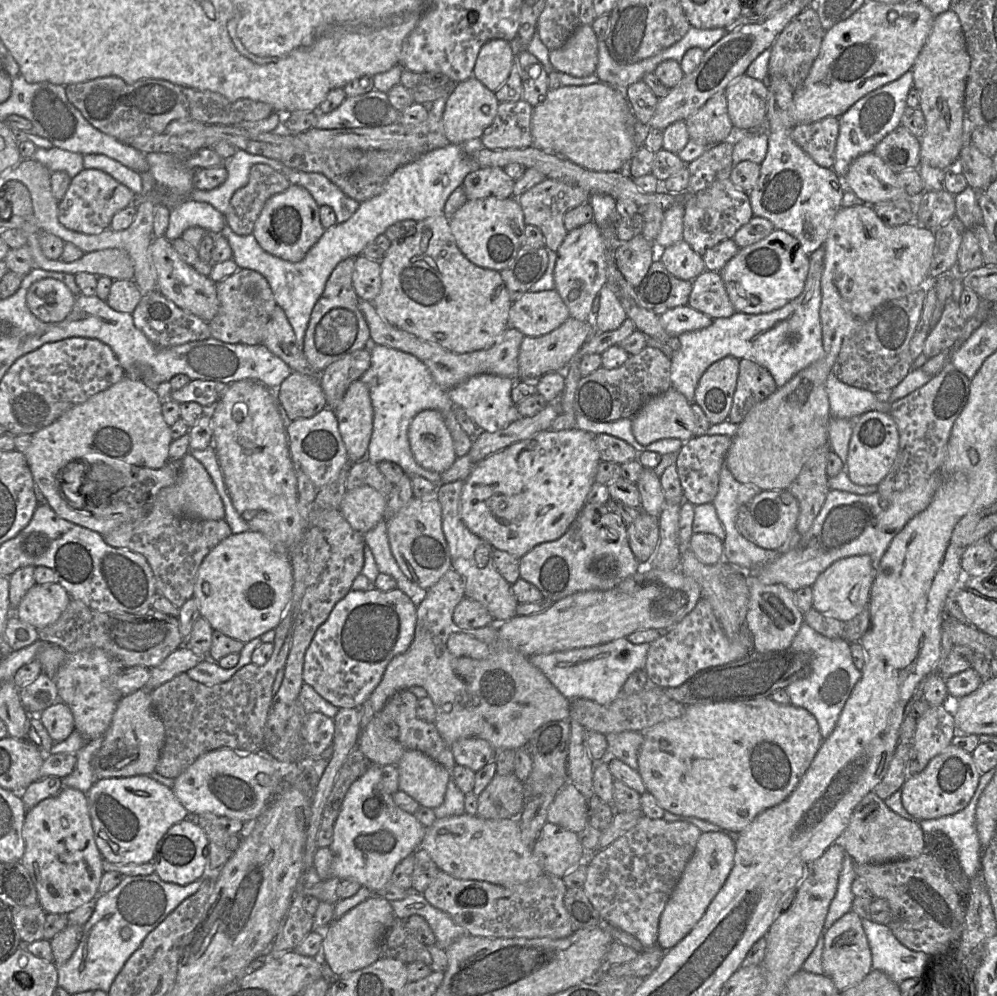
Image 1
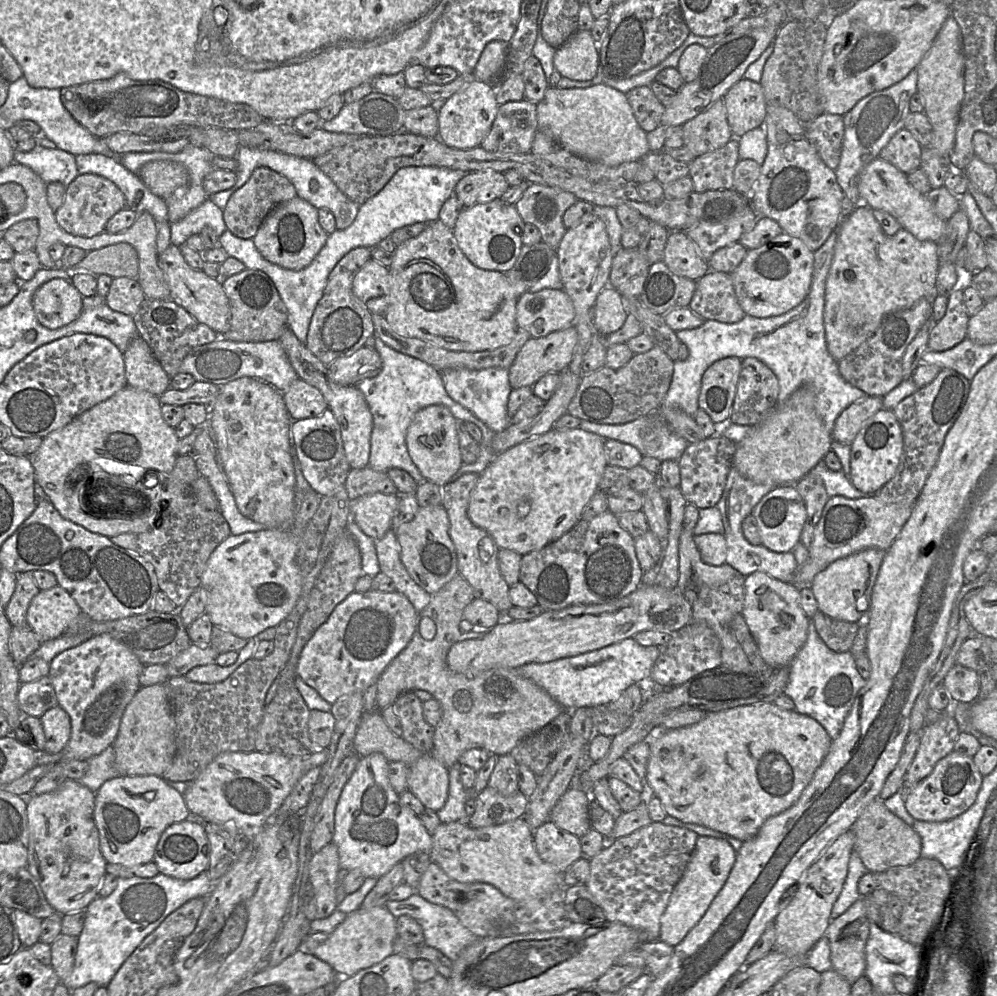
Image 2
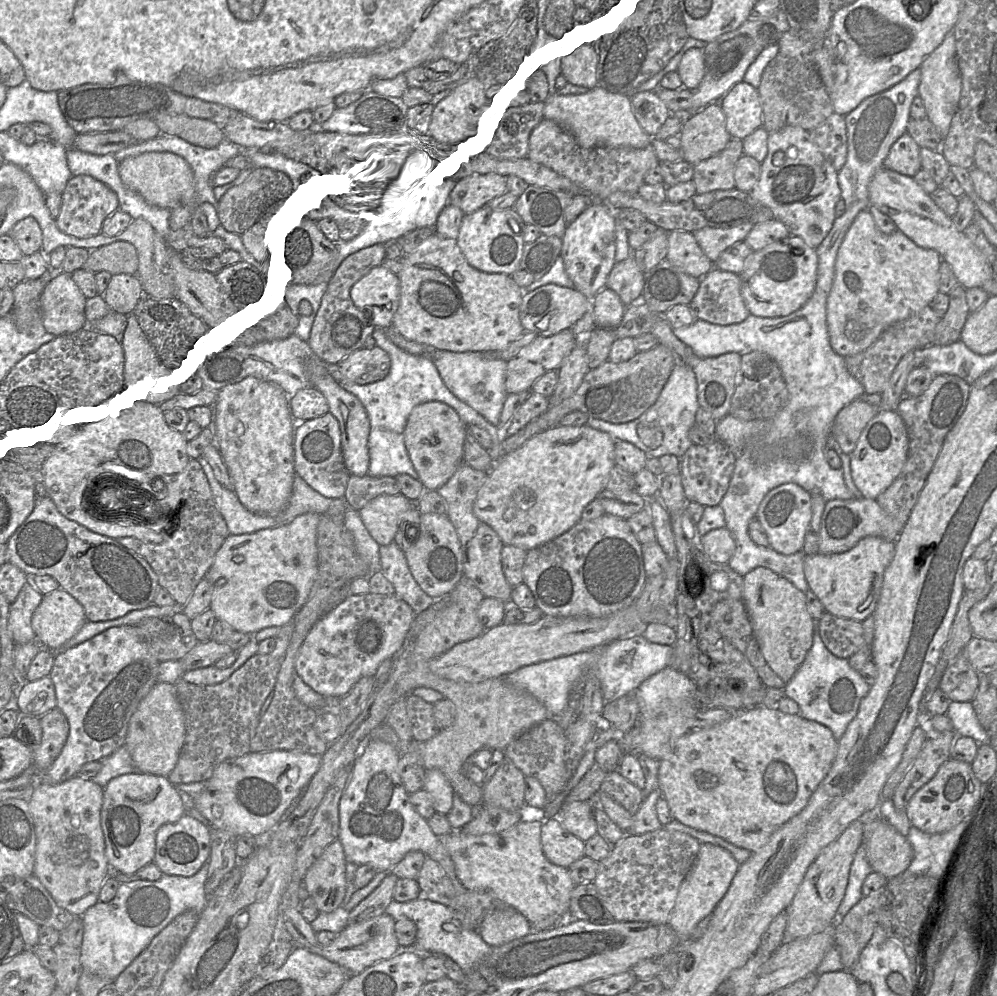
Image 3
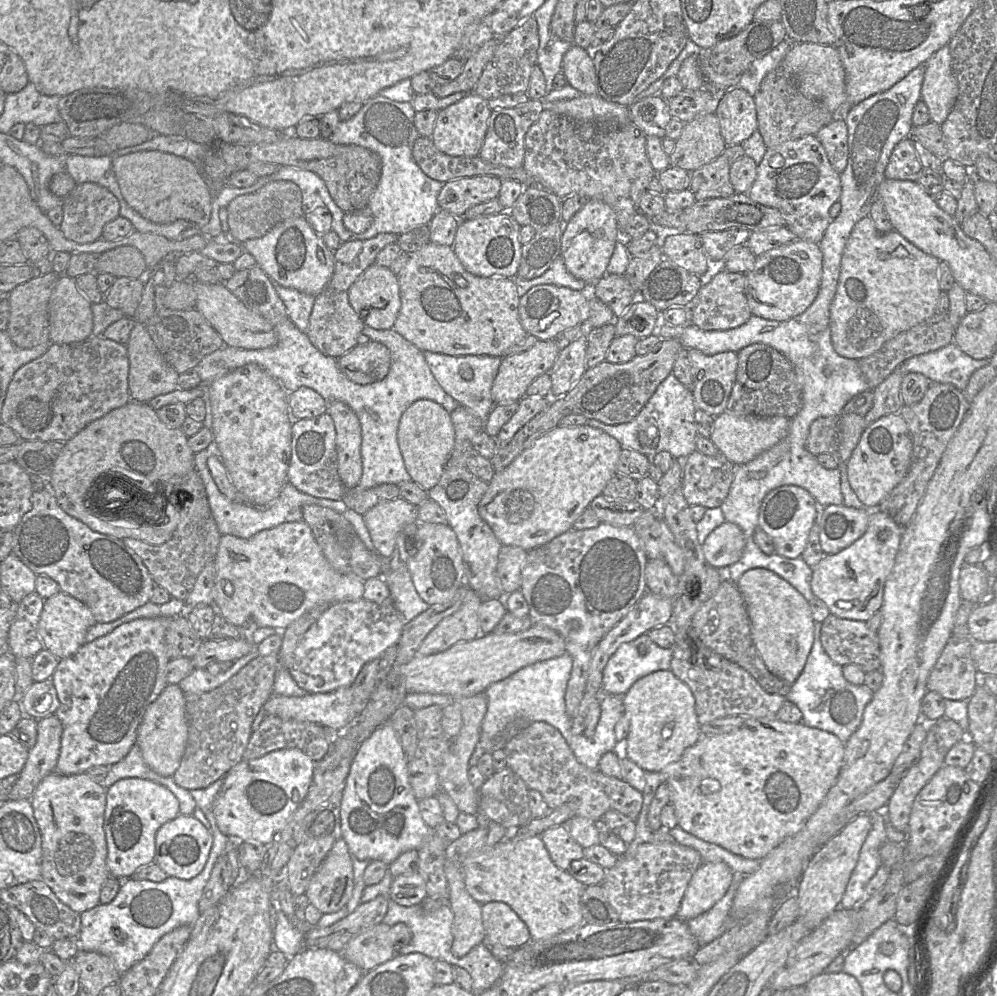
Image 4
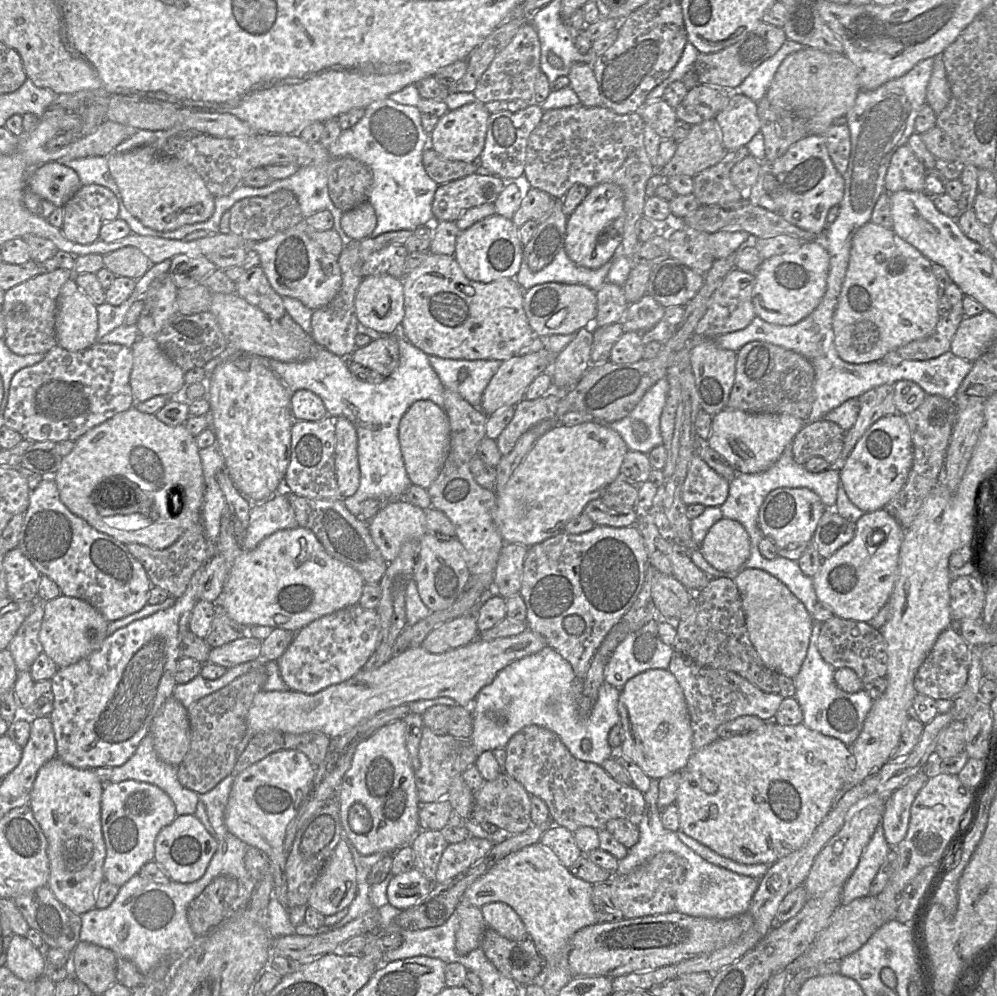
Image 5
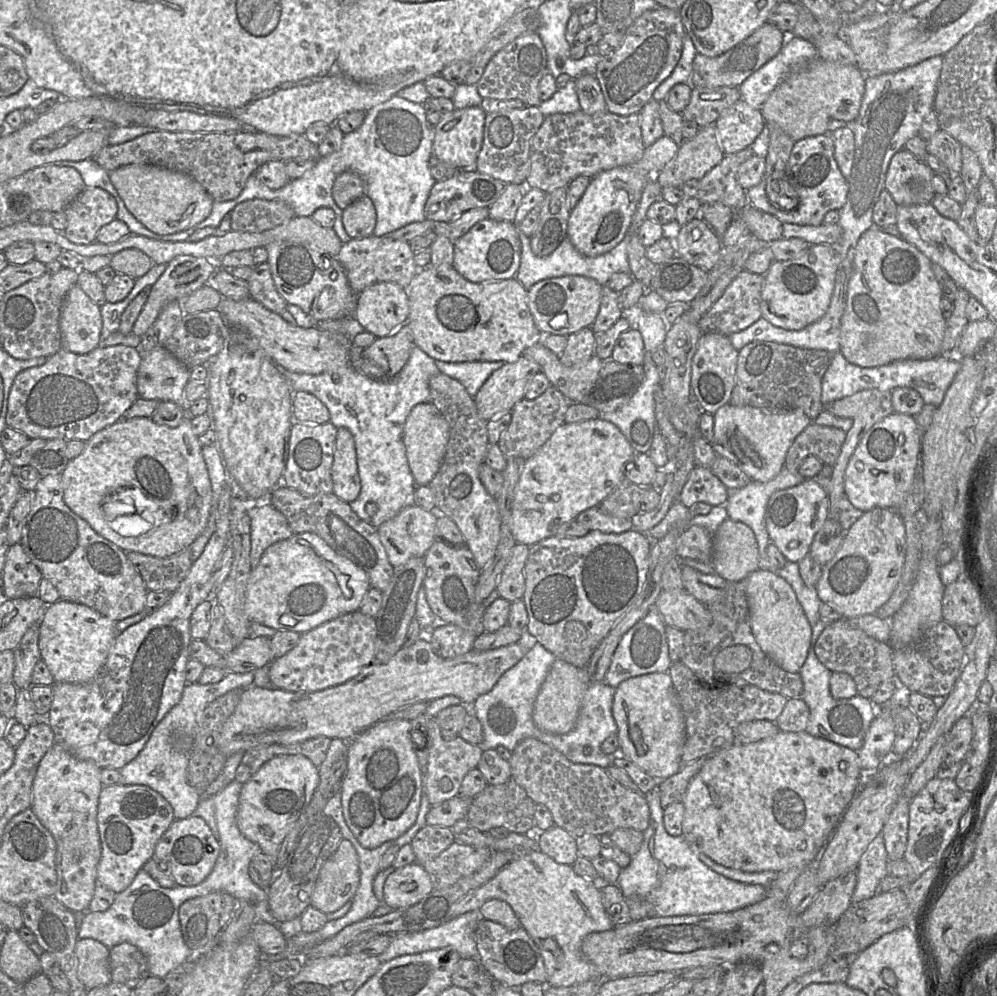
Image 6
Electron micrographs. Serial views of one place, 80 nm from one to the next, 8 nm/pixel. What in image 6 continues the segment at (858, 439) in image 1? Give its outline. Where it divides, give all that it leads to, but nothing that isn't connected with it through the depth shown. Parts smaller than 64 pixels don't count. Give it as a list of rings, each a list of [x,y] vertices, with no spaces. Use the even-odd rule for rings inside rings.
[[[894,411],[872,426],[857,444],[845,470],[845,495],[851,504],[862,512],[877,507],[898,510],[914,483],[921,440],[922,433],[912,415]]]

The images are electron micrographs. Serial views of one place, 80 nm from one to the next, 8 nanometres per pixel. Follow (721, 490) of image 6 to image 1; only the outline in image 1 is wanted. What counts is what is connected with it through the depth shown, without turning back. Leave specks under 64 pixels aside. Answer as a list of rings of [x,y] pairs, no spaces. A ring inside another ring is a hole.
[[[704,435],[686,441],[676,454],[676,469],[683,489],[683,498],[692,505],[712,503],[717,495],[720,472],[731,446],[732,438],[724,435]]]

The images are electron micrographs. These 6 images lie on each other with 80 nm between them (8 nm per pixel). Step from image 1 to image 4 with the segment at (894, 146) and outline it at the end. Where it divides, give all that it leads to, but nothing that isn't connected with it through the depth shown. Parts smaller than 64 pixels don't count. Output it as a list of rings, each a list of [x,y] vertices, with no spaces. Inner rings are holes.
[[[907,137],[894,147],[885,170],[885,178],[917,182],[922,168],[914,139]]]

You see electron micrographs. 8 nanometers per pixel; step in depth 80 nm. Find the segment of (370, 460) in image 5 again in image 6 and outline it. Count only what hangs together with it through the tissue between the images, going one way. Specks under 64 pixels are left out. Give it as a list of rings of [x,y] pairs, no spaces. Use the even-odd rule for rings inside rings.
[[[415,345],[405,366],[395,376],[386,379],[367,377],[350,365],[338,369],[332,375],[310,375],[286,370],[282,372],[294,392],[304,391],[316,396],[327,407],[329,422],[336,428],[346,428],[351,432],[361,483],[360,494],[349,503],[356,515],[378,528],[403,508],[414,505],[417,484],[409,468],[403,429],[411,409],[419,403],[430,402],[429,380],[439,373],[435,360]],[[367,502],[377,505],[377,512],[373,517],[366,512]]]

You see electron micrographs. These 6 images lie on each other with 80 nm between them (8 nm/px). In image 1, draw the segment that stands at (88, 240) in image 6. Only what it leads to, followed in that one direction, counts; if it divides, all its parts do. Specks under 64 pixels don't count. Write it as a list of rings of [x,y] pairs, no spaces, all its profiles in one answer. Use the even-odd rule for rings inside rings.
[[[83,169],[71,179],[69,187],[59,202],[58,219],[67,229],[84,234],[99,234],[110,227],[115,213],[134,204],[137,208],[137,196],[128,187],[115,180],[110,174],[99,169]]]

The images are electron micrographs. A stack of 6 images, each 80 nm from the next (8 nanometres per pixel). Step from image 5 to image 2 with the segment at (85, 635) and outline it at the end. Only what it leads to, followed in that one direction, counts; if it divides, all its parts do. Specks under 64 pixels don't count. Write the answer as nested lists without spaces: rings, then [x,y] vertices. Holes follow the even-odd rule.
[[[57,585],[40,590],[31,600],[27,610],[27,626],[41,642],[62,636],[70,623],[82,610],[70,594]]]

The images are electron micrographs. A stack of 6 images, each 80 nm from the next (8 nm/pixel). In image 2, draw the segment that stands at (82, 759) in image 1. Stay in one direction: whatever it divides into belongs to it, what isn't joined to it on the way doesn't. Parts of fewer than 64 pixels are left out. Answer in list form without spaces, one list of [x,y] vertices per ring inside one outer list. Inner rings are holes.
[[[109,746],[102,753],[87,760],[86,774],[77,780],[92,792],[96,792],[106,781],[119,776],[115,768],[115,751]]]

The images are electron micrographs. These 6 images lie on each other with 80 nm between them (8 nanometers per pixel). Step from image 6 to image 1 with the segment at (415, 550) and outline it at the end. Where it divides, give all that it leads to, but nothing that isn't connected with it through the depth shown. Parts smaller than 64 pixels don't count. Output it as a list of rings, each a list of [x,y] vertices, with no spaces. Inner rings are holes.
[[[363,485],[345,492],[339,511],[350,526],[361,534],[374,528],[384,518],[387,497]]]

